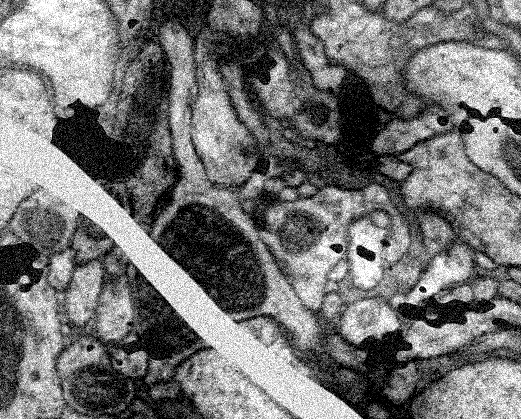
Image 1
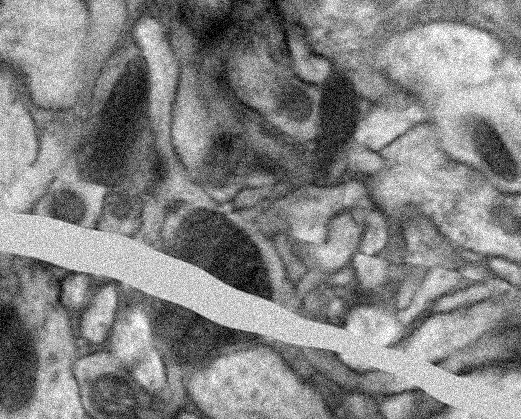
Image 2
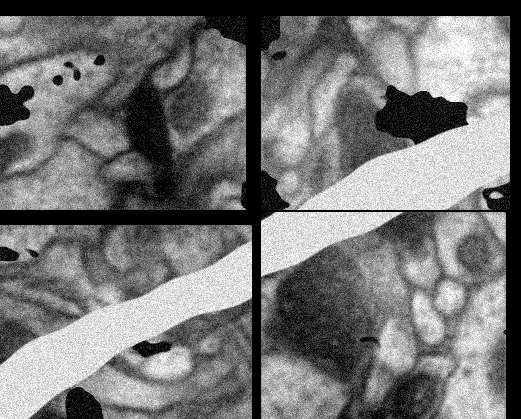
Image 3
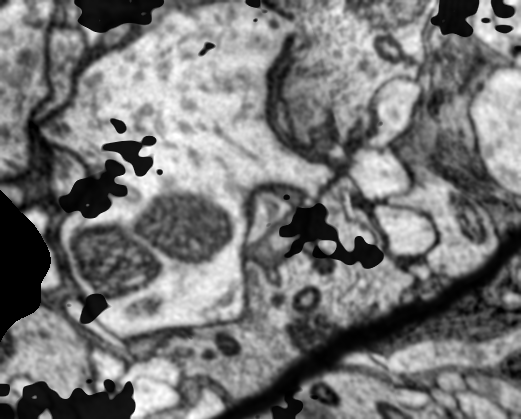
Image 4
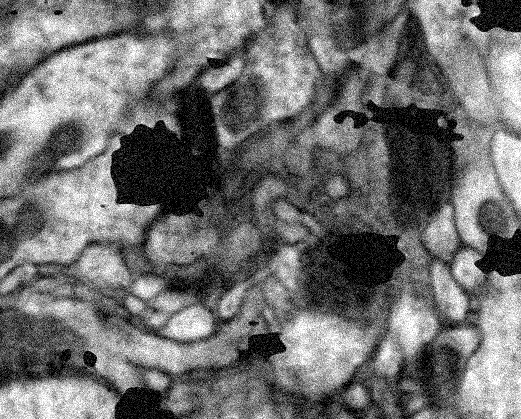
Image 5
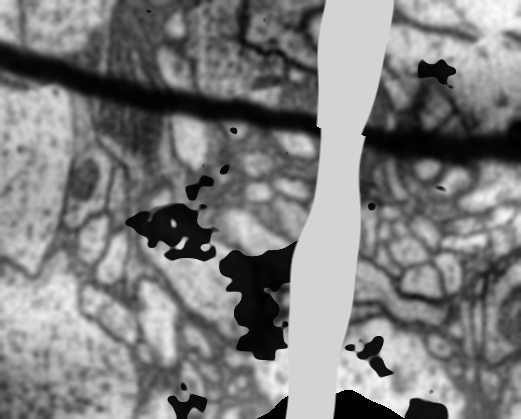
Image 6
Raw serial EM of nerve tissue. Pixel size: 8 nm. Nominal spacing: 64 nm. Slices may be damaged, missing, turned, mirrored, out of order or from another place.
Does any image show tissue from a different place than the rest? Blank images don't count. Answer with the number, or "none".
4

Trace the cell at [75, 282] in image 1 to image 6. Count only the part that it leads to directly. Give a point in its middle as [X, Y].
[110, 270]

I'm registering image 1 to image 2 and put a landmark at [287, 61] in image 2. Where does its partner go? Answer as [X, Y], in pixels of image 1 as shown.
[302, 72]

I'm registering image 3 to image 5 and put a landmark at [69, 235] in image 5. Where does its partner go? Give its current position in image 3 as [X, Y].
[28, 237]

